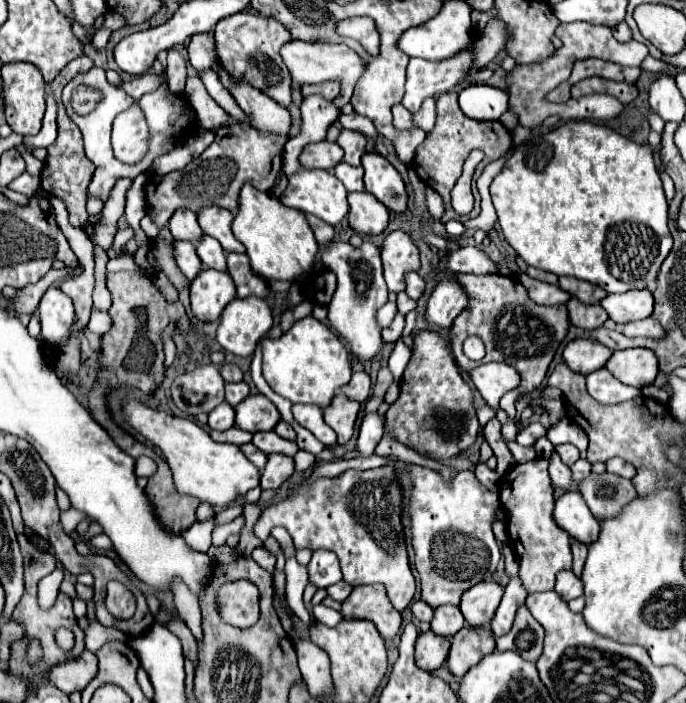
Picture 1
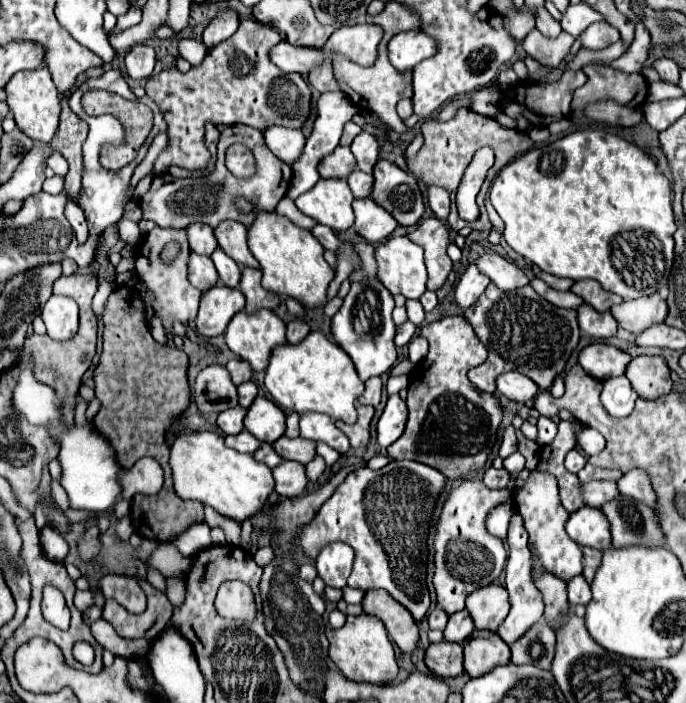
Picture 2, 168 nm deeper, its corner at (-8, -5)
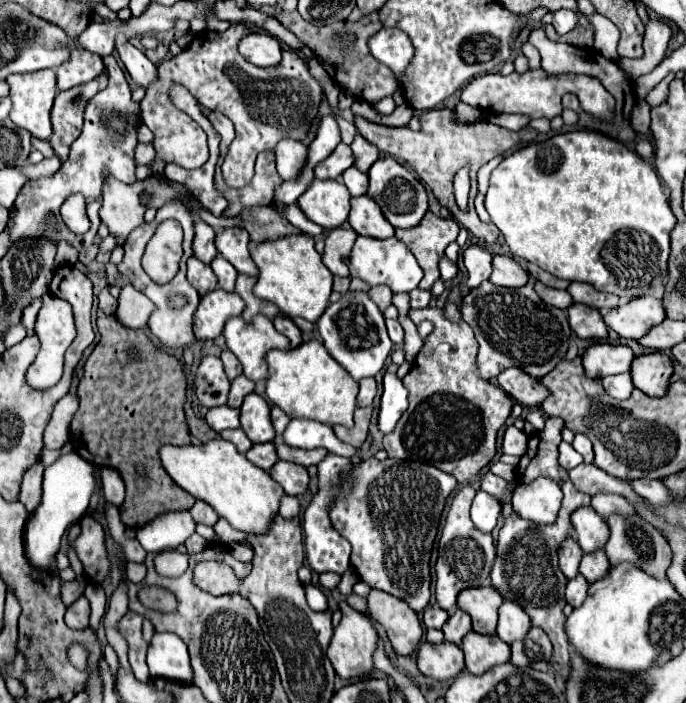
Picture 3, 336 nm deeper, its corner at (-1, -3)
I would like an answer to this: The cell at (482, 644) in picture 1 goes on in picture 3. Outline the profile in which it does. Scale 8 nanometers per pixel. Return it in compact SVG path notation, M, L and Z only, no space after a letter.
M472 631L464 637L462 651L466 655L466 669L474 675L510 661L510 645L500 641L498 635L478 635Z

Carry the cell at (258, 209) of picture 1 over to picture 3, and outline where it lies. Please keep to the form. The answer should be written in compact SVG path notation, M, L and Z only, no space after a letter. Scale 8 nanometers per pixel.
M308 235L284 237L284 241L270 241L250 247L252 259L258 267L258 283L254 287L256 297L272 301L286 317L304 317L316 323L324 309L330 305L332 273L322 263L320 253L314 249L314 239Z

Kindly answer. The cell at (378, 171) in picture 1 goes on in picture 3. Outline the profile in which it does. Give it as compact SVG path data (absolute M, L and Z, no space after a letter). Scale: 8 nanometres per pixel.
M386 155L380 157L372 169L368 171L370 177L370 187L368 187L368 195L380 205L384 217L394 225L394 227L414 227L422 221L424 213L428 211L428 197L426 197L426 189L424 185L404 167L400 165L394 157Z

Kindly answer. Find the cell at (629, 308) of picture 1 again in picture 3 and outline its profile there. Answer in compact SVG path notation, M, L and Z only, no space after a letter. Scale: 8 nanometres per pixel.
M640 297L640 299L628 301L626 305L612 309L604 317L604 323L610 329L614 329L620 337L640 339L654 325L662 323L664 319L666 319L666 313L664 313L664 307L662 307L662 299Z

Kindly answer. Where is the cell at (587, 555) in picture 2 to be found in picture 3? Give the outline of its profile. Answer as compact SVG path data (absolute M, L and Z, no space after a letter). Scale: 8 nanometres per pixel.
M596 551L596 553L586 553L582 557L582 563L580 563L580 573L590 581L590 583L596 583L600 579L604 579L610 571L610 561L606 557L604 551Z

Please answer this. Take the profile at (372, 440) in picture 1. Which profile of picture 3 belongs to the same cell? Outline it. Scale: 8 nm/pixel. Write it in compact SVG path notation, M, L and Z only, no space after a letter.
M396 373L384 375L384 393L382 393L382 403L380 403L380 415L378 415L378 425L382 433L390 433L402 413L408 409L408 391L398 379Z

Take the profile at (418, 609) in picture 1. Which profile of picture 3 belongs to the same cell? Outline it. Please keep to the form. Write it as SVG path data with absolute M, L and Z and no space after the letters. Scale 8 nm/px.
M438 605L426 607L424 609L424 625L430 629L442 629L442 625L448 621L448 613L444 609L440 609Z

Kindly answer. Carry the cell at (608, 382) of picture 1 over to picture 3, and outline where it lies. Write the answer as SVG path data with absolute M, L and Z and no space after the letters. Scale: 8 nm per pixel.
M620 373L620 375L604 377L602 383L604 383L606 393L612 395L614 399L628 399L630 393L632 393L632 389L634 389L634 383L630 379L630 373Z

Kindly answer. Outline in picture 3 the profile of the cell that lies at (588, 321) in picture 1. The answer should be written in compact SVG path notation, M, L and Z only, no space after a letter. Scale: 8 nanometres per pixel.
M586 305L568 307L568 323L580 339L606 339L608 327L604 325L600 313Z

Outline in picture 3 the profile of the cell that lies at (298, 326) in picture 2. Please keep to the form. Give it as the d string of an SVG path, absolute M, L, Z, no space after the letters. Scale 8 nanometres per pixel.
M276 317L276 319L274 319L274 327L276 327L282 335L286 335L286 337L290 339L290 345L292 345L292 347L298 347L298 345L302 343L302 331L294 325L292 319L288 319L288 317Z

